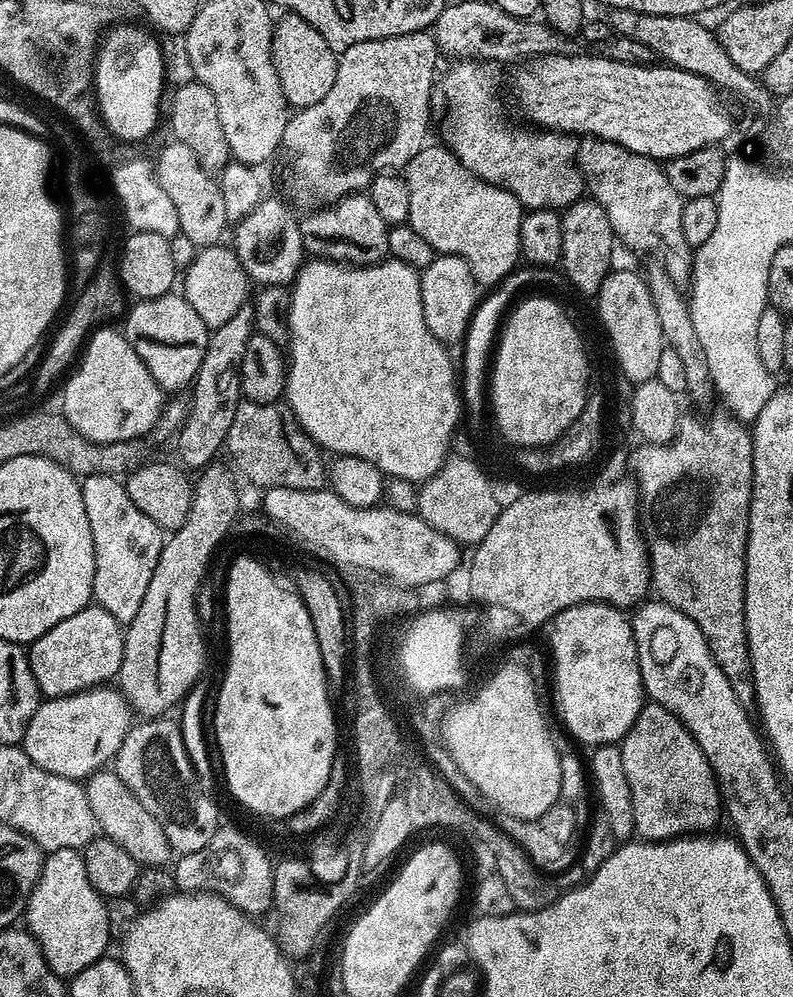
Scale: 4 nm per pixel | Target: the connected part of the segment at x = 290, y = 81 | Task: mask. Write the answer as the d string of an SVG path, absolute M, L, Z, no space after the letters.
M284 14L275 21L272 29L272 57L274 70L278 70L278 82L282 82L282 94L293 109L314 106L326 98L330 86L334 86L334 74L338 74L338 54L326 46L326 38L300 16Z

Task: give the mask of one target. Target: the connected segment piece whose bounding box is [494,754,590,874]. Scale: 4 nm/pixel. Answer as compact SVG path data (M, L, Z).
M568 754L561 755L560 793L554 802L554 806L550 806L550 810L546 810L546 814L531 818L513 818L502 810L495 813L497 815L496 818L494 817L495 826L503 829L506 835L515 840L532 864L544 874L561 874L567 871L568 868L577 863L578 857L581 855L582 845L586 839L586 829L590 824L590 815L588 816L588 792L590 796L590 788L589 785L588 788L584 785L584 776L586 780L585 765L584 768L580 765L578 757L568 756Z

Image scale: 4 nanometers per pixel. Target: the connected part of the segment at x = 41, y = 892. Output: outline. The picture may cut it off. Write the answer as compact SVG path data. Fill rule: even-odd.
M67 848L45 855L40 877L28 899L27 920L27 931L38 942L50 970L61 978L77 976L107 953L108 905L86 874L83 851Z

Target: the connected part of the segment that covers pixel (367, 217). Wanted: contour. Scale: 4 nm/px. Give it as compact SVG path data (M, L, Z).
M367 194L343 196L331 206L318 208L307 213L308 217L300 220L300 233L304 239L305 253L322 260L334 260L337 264L379 264L388 256L388 229L389 225L378 214L374 202Z

